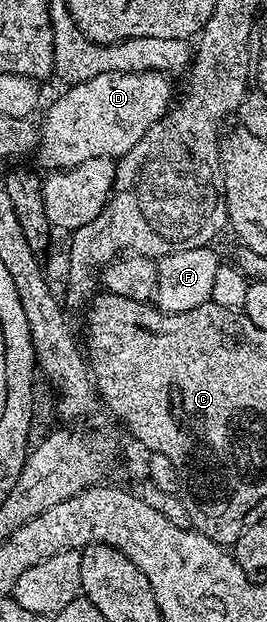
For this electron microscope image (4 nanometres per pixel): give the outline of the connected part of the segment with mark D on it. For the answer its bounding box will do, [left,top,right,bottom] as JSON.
[36,73,171,171]

